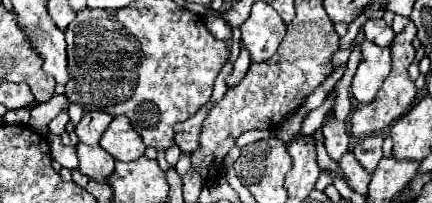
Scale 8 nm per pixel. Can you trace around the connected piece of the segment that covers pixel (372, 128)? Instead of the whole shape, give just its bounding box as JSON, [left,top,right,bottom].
[350,24,416,138]

